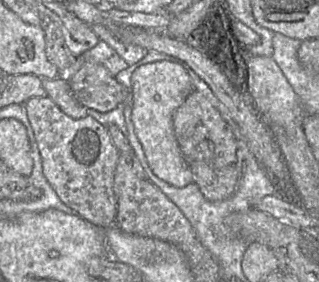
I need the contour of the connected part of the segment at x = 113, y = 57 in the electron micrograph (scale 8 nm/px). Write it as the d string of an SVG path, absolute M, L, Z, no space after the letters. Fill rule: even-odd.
M99 40L95 47L77 56L75 62L70 67L59 71L58 77L68 82L86 62L103 65L113 77L129 67L114 49L106 42Z

